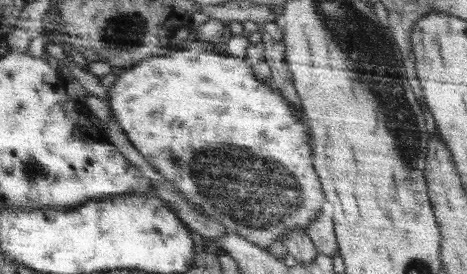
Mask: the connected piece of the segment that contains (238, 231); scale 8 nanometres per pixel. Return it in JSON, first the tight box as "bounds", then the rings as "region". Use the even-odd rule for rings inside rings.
{"bounds":[111,50,327,250],"region":[[[171,50],[165,56],[153,56],[147,60],[141,60],[139,64],[127,68],[121,72],[121,76],[115,80],[115,84],[111,86],[111,112],[117,120],[117,124],[121,126],[121,130],[125,132],[125,136],[129,138],[129,142],[143,154],[143,158],[147,160],[149,166],[153,166],[167,182],[173,182],[173,188],[179,192],[179,196],[193,204],[193,210],[199,212],[201,216],[205,216],[209,222],[219,224],[227,234],[235,234],[239,238],[243,238],[245,242],[251,242],[263,250],[267,248],[275,248],[275,244],[287,240],[287,236],[291,236],[293,232],[307,232],[307,228],[311,228],[311,224],[315,224],[315,220],[319,220],[323,204],[327,202],[319,176],[313,168],[313,146],[311,146],[311,132],[309,132],[309,124],[305,120],[305,114],[299,106],[295,106],[293,102],[289,102],[279,88],[275,88],[273,84],[265,84],[265,80],[257,80],[251,64],[247,64],[241,58],[235,56],[223,56],[223,54],[213,54],[207,50]]]}

